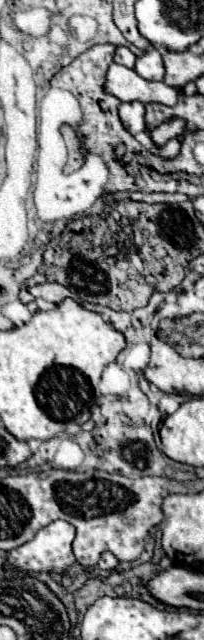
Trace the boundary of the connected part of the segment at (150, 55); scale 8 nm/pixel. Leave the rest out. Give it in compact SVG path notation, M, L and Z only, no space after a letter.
M150 46L140 58L136 58L134 70L144 78L144 80L162 80L164 78L164 64L160 52Z

